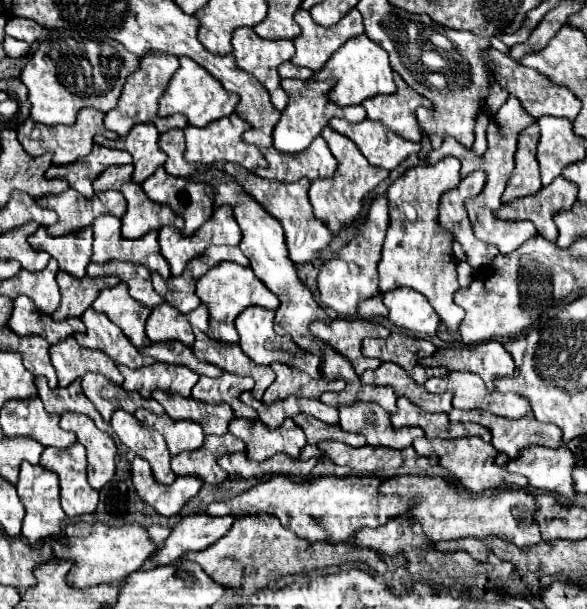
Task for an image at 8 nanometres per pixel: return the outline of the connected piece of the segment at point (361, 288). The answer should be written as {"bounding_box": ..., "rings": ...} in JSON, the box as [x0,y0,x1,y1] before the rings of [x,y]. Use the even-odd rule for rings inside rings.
{"bounding_box":[318,196,388,316],"rings":[[[378,196],[370,210],[368,218],[364,222],[364,228],[358,236],[350,240],[348,246],[344,246],[334,258],[326,260],[320,274],[318,274],[318,290],[320,290],[320,300],[336,310],[338,314],[352,316],[356,314],[360,302],[364,298],[372,298],[372,294],[378,294],[378,262],[380,262],[380,252],[382,252],[382,242],[386,238],[386,228],[388,228],[388,200],[386,196]]]}

